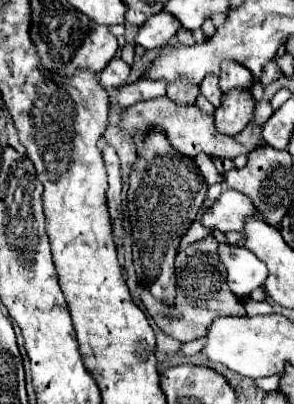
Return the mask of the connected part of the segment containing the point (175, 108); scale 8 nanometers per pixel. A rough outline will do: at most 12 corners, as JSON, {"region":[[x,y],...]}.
{"region":[[168,97],[124,109],[126,135],[164,125],[174,149],[234,159],[264,145],[248,123],[236,137],[212,115]]}

